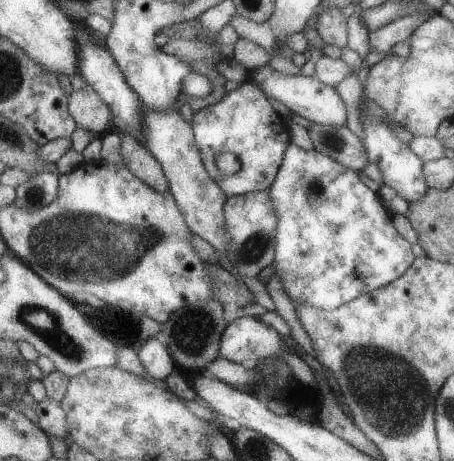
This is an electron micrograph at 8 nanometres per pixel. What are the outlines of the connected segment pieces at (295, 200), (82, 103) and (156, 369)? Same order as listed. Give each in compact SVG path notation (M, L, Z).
M291 140L269 193L279 216L274 274L280 276L293 304L300 303L319 309L339 307L360 295L390 284L400 278L414 262L416 256L410 242L399 232L397 221L389 215L379 193L372 191L360 180L357 170L344 166L316 149L304 150Z
M90 85L71 92L71 111L77 128L90 129L94 136L103 136L112 121L110 107Z
M155 337L145 341L138 352L138 356L147 374L162 382L162 385L165 383L166 378L170 376L170 373L177 369L169 348Z

